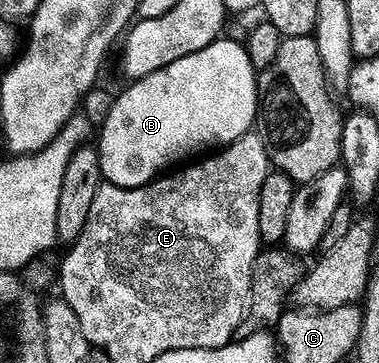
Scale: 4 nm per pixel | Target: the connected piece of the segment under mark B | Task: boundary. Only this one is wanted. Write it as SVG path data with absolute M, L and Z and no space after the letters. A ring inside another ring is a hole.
M222 36L215 39L211 44L207 44L205 48L201 48L197 52L191 52L190 55L177 58L174 63L167 64L166 67L161 67L157 71L151 71L149 75L143 76L128 83L129 87L122 92L121 95L114 97L109 105L109 111L106 112L106 116L99 125L99 131L101 135L95 138L95 145L97 148L97 155L99 156L99 164L101 165L101 177L105 182L110 182L116 186L122 186L123 188L135 188L136 186L142 186L148 182L153 181L162 172L168 171L174 164L180 163L182 160L188 159L190 156L196 155L197 149L200 146L213 146L209 148L220 148L222 146L228 146L230 142L233 142L239 136L250 133L251 127L249 126L259 114L259 107L257 105L257 75L258 71L254 69L246 47L239 41L232 42L228 36Z

